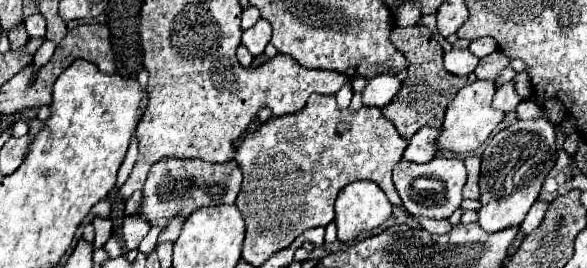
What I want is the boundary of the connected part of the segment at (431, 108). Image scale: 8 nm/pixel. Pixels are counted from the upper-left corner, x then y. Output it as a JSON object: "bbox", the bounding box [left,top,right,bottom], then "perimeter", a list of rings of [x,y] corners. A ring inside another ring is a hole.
{"bbox":[383,26,475,138],"perimeter":[[[395,26],[391,32],[391,42],[405,54],[405,58],[409,60],[409,68],[407,68],[407,78],[401,86],[401,92],[397,94],[397,100],[393,100],[393,104],[383,108],[383,114],[395,124],[397,132],[403,138],[411,138],[419,128],[423,126],[443,126],[443,118],[445,118],[445,110],[449,106],[449,102],[457,96],[457,92],[475,82],[475,74],[467,74],[467,76],[455,76],[449,74],[443,68],[443,56],[441,56],[441,44],[433,38],[431,30],[425,26],[413,26],[413,28],[401,28]]]}

